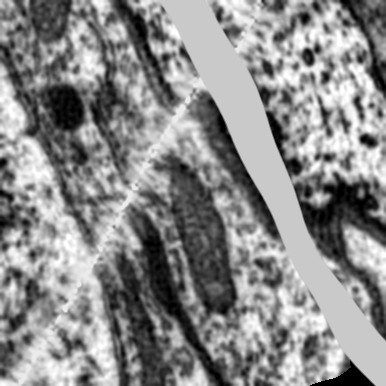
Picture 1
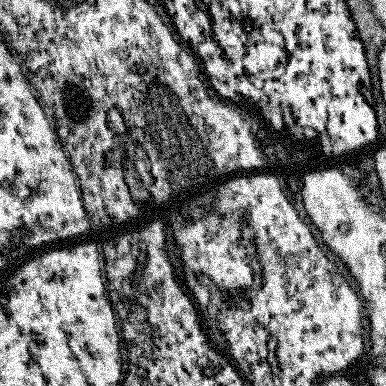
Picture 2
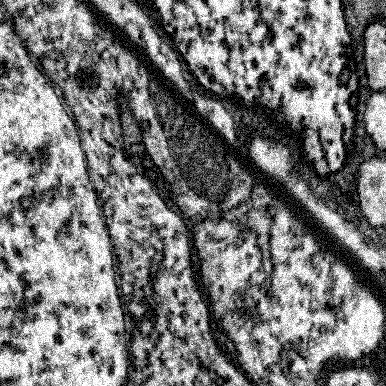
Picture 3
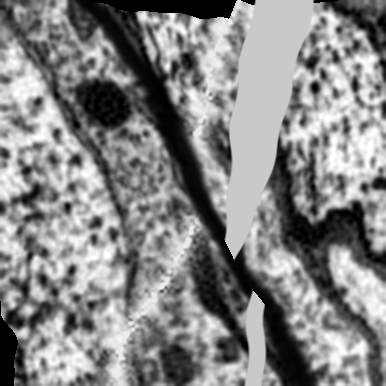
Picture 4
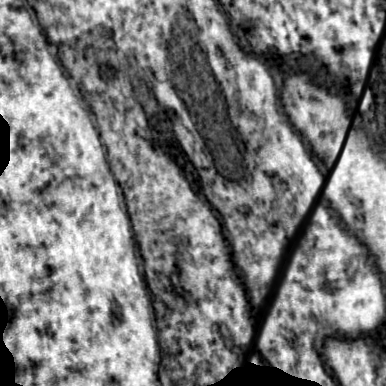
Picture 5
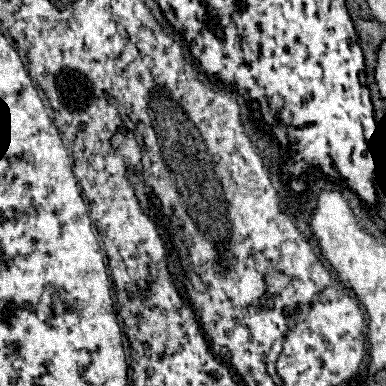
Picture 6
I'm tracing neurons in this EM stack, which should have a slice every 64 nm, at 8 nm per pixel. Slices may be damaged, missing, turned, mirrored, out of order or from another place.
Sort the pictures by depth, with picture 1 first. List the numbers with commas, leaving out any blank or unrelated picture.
1, 4, 6, 2, 3, 5

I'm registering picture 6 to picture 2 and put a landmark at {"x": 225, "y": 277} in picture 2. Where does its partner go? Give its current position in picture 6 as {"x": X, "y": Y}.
{"x": 229, "y": 289}

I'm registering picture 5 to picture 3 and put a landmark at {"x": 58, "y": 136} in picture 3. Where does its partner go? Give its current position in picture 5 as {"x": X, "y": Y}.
{"x": 74, "y": 130}

